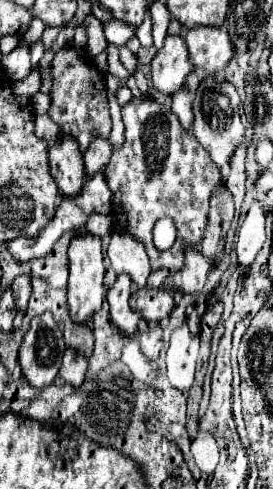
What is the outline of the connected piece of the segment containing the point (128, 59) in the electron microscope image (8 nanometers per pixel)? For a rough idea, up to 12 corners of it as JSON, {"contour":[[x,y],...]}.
{"contour":[[126,45],[119,48],[120,60],[133,74],[137,57]]}

